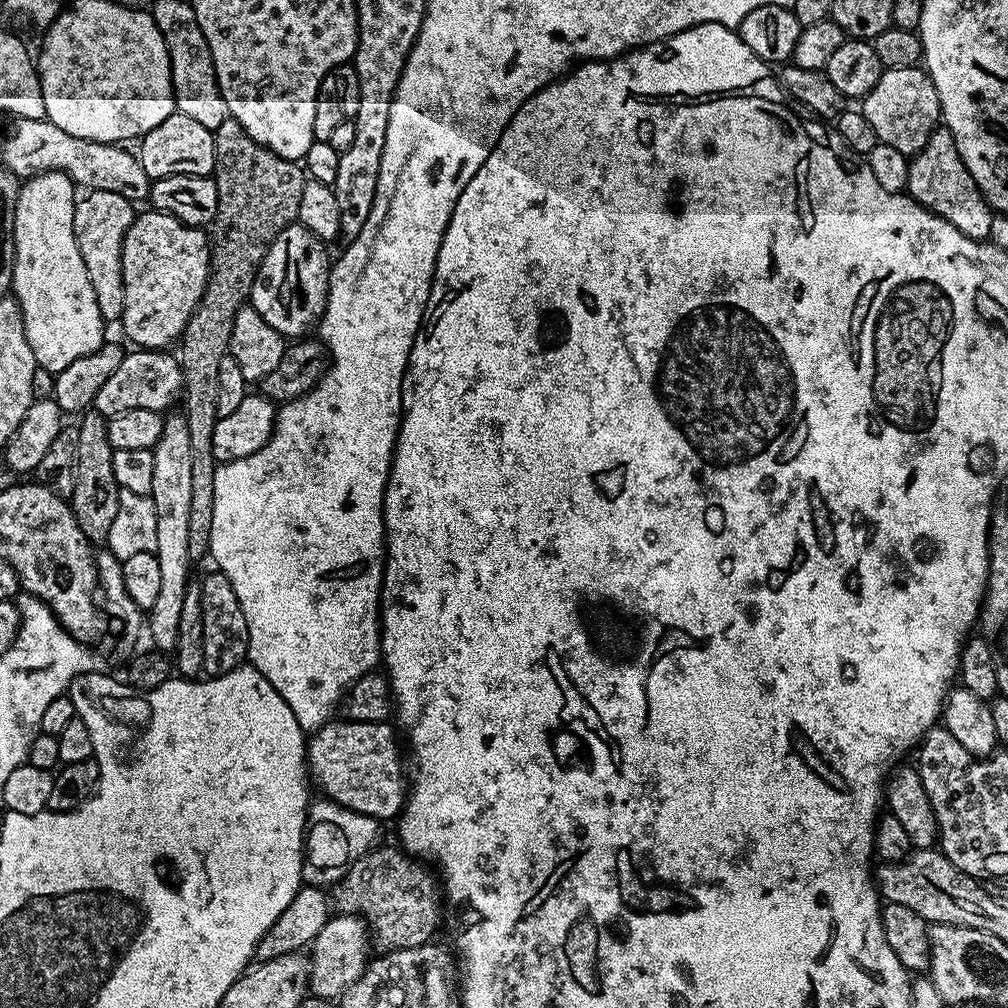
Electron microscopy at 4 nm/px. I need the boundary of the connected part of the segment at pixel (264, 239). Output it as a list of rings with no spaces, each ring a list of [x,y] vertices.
[[[231,118],[222,122],[214,130],[216,145],[216,171],[214,179],[218,186],[218,214],[210,225],[210,243],[212,245],[212,267],[208,274],[208,285],[192,312],[190,322],[184,327],[184,334],[178,341],[178,359],[184,375],[182,389],[182,414],[190,430],[190,466],[192,467],[192,489],[190,489],[190,552],[200,558],[208,552],[210,526],[214,526],[214,474],[218,461],[214,458],[214,426],[220,419],[218,414],[218,369],[222,358],[229,355],[230,334],[234,331],[234,314],[249,303],[252,287],[260,269],[260,263],[266,258],[274,238],[286,226],[297,223],[298,205],[302,203],[302,186],[306,172],[297,161],[287,160],[274,154],[266,146],[254,142],[246,130]]]

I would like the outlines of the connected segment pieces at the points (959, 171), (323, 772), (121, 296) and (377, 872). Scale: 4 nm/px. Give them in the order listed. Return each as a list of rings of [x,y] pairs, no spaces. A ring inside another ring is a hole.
[[[947,126],[937,127],[930,134],[926,146],[911,157],[906,192],[923,208],[941,216],[970,239],[987,241],[991,237],[993,209],[984,201],[984,195],[978,190],[974,178],[970,178],[970,170],[966,170],[956,149],[952,131]]]
[[[336,718],[329,723],[322,725],[322,727],[314,733],[306,744],[306,763],[315,787],[317,784],[317,786],[324,791],[321,793],[323,793],[327,799],[333,800],[335,804],[341,804],[342,807],[354,810],[358,814],[366,814],[370,818],[377,820],[377,822],[385,822],[384,820],[395,821],[397,817],[399,817],[406,799],[406,764],[405,761],[404,764],[400,761],[400,748],[402,752],[402,744],[401,741],[400,744],[396,741],[397,729],[395,727],[392,729],[390,725],[391,723],[388,722],[379,724],[378,722],[358,722],[357,720],[350,720],[347,718]]]
[[[90,190],[76,203],[74,212],[74,234],[79,253],[86,265],[86,272],[94,288],[99,313],[105,323],[116,323],[123,317],[125,308],[125,286],[121,274],[121,248],[126,230],[136,217],[133,201],[117,191]]]
[[[377,846],[367,852],[360,860],[349,864],[340,879],[335,881],[331,889],[330,899],[335,911],[340,914],[363,917],[371,935],[381,944],[381,949],[413,948],[429,943],[440,924],[440,904],[442,905],[442,884],[434,875],[433,869],[417,857],[408,855],[399,847],[383,848]]]

